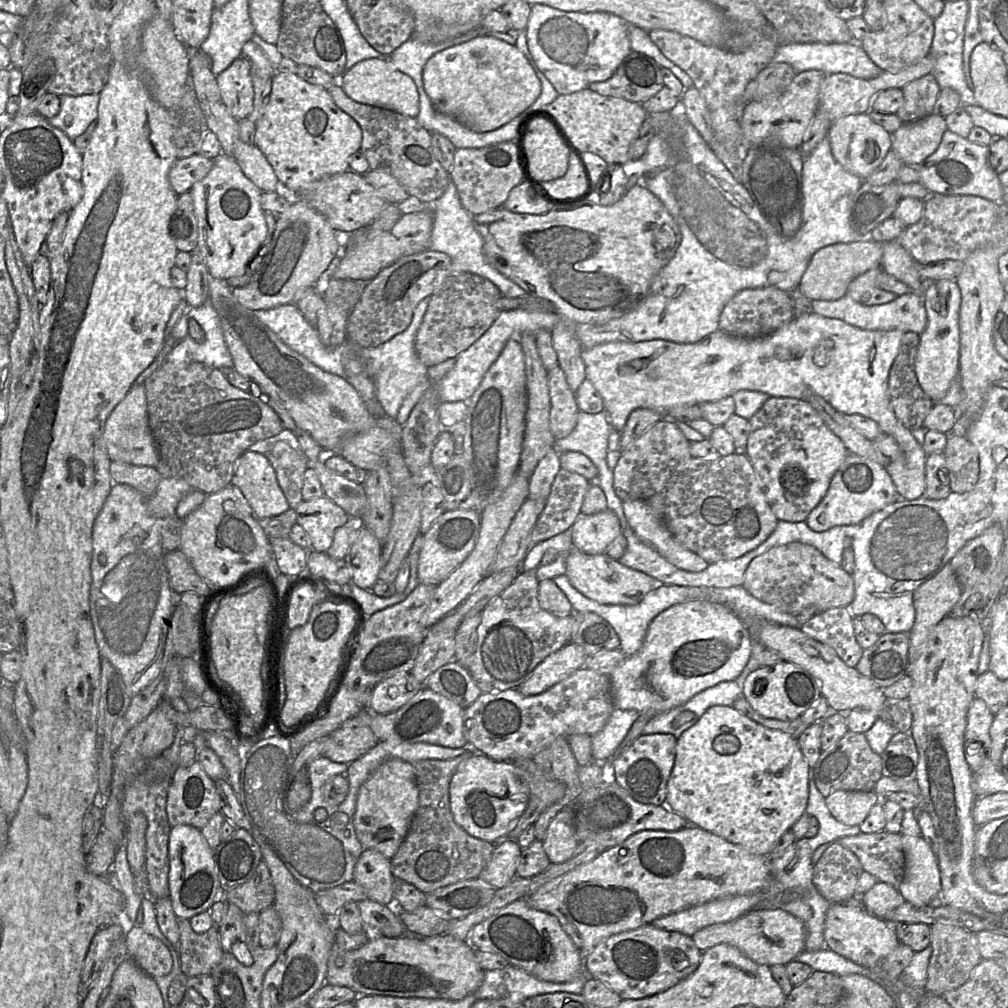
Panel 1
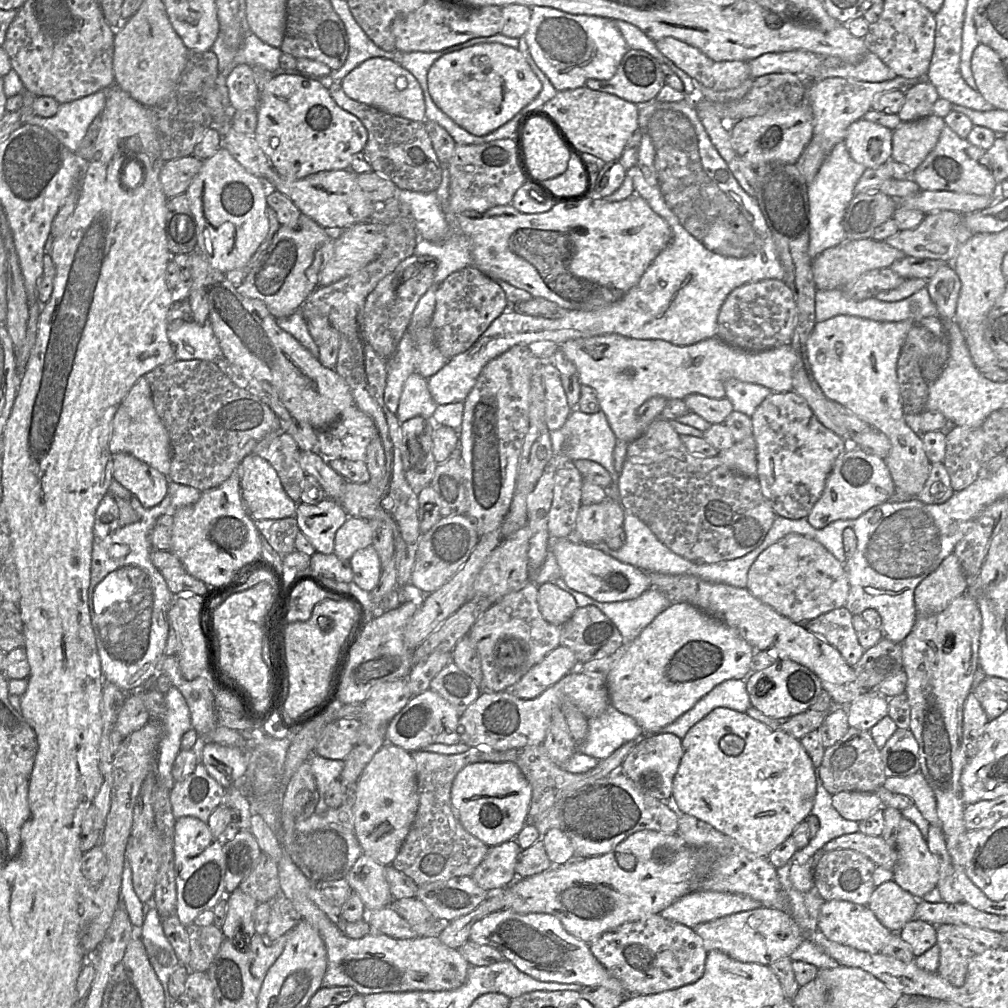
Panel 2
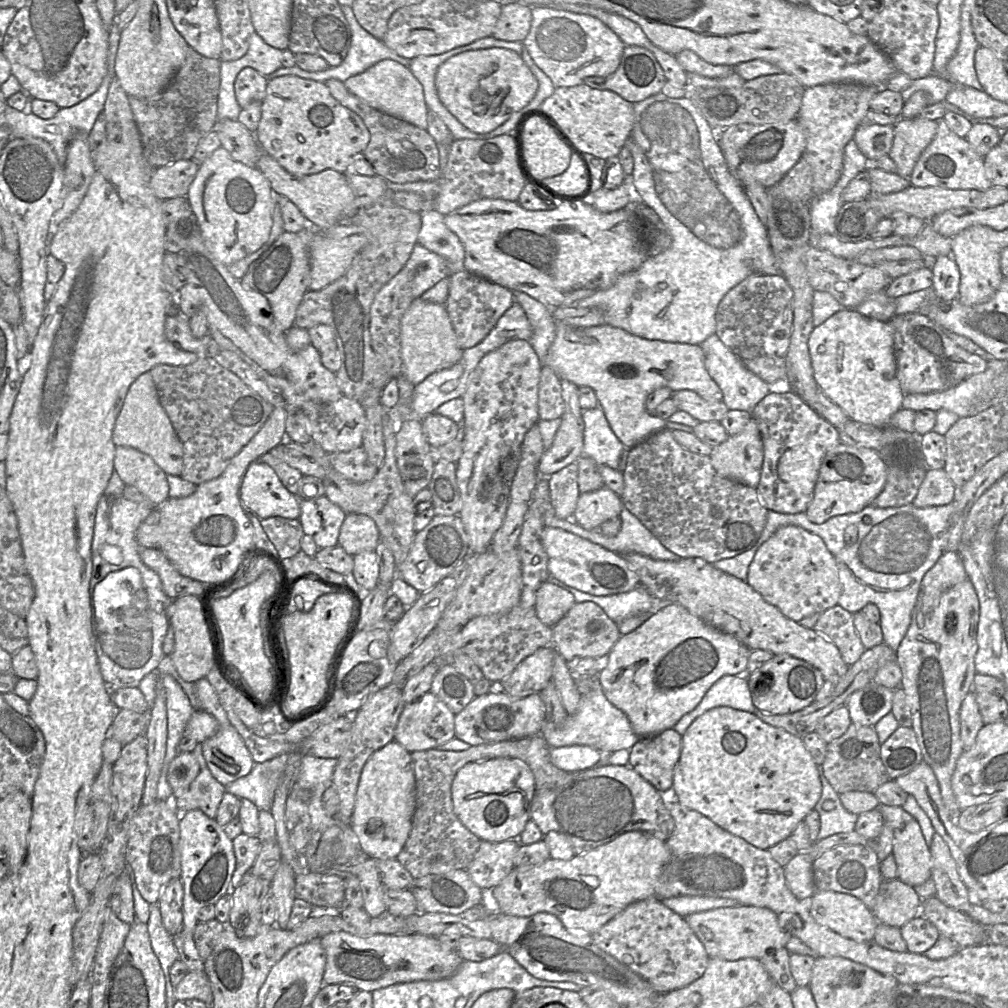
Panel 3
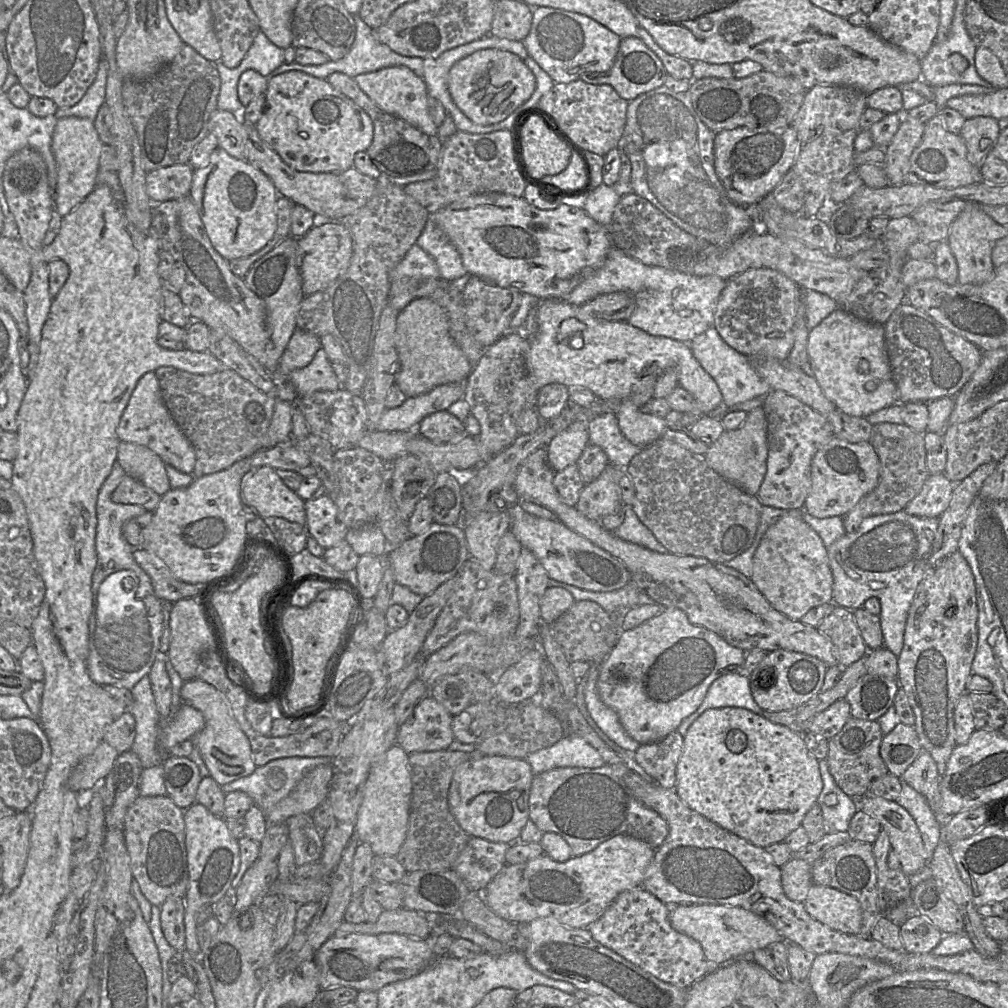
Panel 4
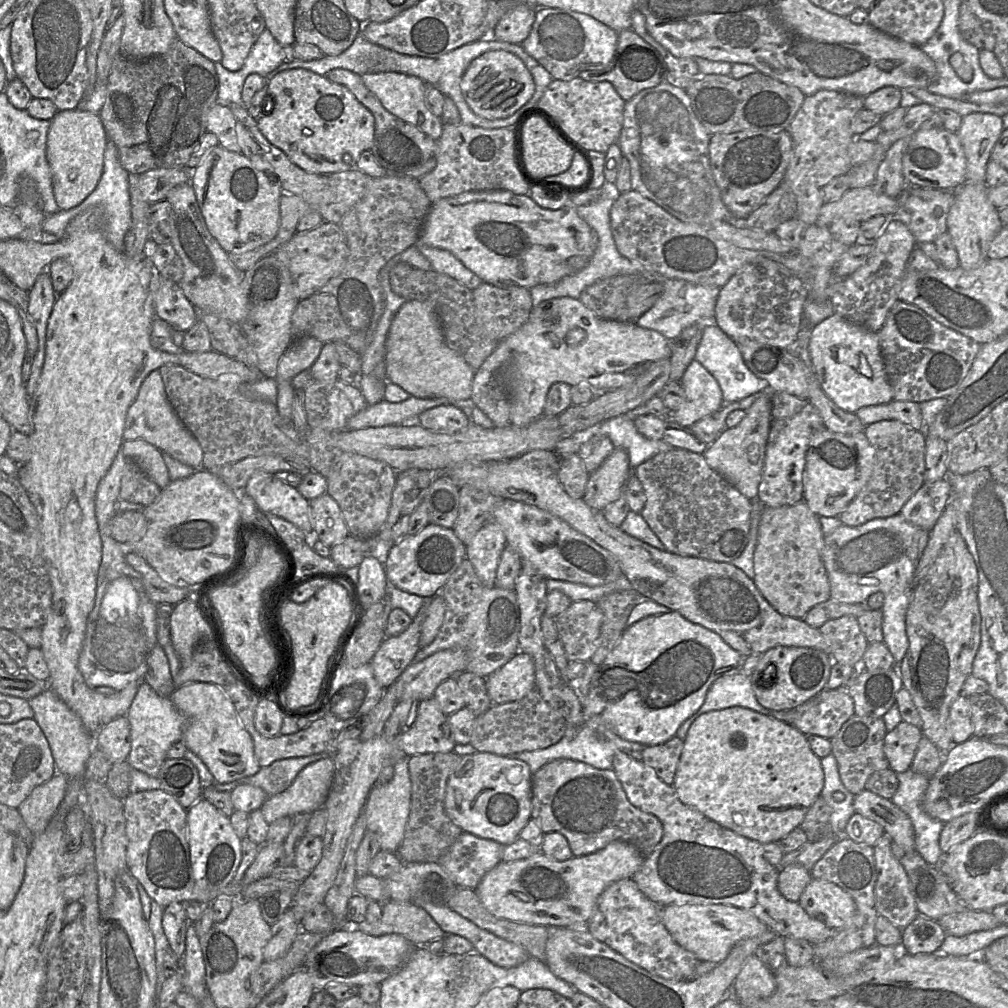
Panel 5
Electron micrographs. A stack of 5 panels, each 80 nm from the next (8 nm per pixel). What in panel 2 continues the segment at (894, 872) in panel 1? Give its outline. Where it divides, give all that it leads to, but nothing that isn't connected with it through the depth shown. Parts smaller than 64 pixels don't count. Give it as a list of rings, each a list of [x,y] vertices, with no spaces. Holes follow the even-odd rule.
[[[860,832],[847,834],[829,841],[821,849],[826,853],[836,849],[851,849],[887,870],[894,870],[898,860],[895,845],[889,845],[881,835],[868,836]]]

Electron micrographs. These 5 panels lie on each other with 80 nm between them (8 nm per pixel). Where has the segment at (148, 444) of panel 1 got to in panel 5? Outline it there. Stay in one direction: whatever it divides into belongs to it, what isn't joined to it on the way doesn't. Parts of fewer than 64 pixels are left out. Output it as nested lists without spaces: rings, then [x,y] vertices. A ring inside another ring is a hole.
[[[153,370],[141,384],[135,401],[127,411],[124,440],[145,440],[162,453],[167,453],[181,463],[199,469],[203,452],[193,434],[182,423],[167,399],[164,384],[158,370]]]

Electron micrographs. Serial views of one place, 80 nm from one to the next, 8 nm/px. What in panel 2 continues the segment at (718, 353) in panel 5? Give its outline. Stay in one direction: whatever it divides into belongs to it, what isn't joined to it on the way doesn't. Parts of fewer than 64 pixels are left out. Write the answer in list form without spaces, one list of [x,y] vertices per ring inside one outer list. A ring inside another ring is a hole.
[[[731,378],[725,381],[726,398],[732,403],[735,411],[752,417],[758,406],[772,393],[771,389]]]

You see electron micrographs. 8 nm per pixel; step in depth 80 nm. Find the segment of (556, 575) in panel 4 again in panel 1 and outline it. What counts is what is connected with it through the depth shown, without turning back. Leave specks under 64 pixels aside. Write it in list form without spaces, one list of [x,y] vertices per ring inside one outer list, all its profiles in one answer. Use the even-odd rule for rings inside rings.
[[[572,549],[566,561],[564,574],[570,584],[582,595],[604,605],[635,605],[659,584],[649,575],[622,565],[605,553],[588,555]]]

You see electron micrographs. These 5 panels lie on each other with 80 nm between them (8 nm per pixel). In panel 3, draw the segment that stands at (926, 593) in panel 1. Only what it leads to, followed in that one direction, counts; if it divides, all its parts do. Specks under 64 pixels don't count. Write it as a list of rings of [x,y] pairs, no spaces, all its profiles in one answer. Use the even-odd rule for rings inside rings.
[[[944,552],[935,565],[929,569],[921,581],[920,590],[945,591],[967,579],[959,553]]]

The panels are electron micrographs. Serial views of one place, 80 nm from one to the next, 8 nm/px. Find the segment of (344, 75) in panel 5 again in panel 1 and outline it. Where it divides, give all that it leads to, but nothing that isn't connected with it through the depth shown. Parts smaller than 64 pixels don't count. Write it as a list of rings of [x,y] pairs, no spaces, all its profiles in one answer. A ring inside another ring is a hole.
[[[340,85],[328,89],[339,109],[351,116],[362,131],[361,152],[370,170],[384,171],[393,176],[406,190],[421,202],[432,205],[448,187],[449,172],[436,159],[431,146],[431,133],[416,120],[399,113],[358,103],[346,95]]]

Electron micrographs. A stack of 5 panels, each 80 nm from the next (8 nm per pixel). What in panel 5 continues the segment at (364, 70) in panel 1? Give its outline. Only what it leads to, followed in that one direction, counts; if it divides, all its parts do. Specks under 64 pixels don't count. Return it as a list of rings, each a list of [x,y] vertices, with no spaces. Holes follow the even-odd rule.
[[[397,72],[368,73],[360,76],[365,86],[377,96],[390,113],[412,124],[434,140],[441,136],[443,123],[441,117],[432,114],[425,105],[427,84],[423,80]]]

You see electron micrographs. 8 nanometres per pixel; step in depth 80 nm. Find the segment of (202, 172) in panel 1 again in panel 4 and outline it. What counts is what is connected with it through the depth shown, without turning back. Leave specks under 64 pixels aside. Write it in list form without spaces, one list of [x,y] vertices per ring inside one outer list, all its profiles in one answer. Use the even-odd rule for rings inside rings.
[[[177,164],[153,170],[146,174],[146,192],[153,203],[179,200],[188,196],[194,169],[187,164]]]

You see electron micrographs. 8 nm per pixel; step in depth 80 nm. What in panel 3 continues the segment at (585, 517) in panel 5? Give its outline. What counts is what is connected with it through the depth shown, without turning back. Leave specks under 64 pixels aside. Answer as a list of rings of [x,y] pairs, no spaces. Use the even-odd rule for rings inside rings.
[[[630,553],[623,556],[634,571],[640,585],[661,603],[675,603],[709,626],[736,638],[749,650],[766,650],[773,655],[789,655],[803,660],[820,671],[825,681],[834,685],[848,667],[837,647],[816,632],[785,617],[779,609],[766,602],[746,581],[729,575],[701,558],[680,558],[676,561],[654,560]]]

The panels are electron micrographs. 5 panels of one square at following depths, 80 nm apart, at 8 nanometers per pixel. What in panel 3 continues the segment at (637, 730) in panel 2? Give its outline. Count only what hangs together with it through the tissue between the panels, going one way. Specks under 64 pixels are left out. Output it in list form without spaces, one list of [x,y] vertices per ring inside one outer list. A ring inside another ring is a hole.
[[[598,676],[589,692],[581,696],[577,712],[572,716],[568,716],[561,727],[544,723],[541,736],[551,748],[585,745],[598,750],[604,755],[618,750],[628,750],[627,748],[630,750],[640,739],[633,731],[628,717],[606,698],[598,681]]]

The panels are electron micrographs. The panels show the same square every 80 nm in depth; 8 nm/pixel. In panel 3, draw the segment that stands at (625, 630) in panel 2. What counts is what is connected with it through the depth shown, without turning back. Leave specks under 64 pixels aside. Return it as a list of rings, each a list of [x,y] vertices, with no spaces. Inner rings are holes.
[[[553,578],[553,580],[549,582],[572,593],[576,603],[593,602],[597,604],[603,609],[606,615],[617,624],[635,615],[655,613],[662,605],[658,599],[653,597],[648,590],[642,586],[637,586],[626,593],[594,596],[568,586],[556,578]]]

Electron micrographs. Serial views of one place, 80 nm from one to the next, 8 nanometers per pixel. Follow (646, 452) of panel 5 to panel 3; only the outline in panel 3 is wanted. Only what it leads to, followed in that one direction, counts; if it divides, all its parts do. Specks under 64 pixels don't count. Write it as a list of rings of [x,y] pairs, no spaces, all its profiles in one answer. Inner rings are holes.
[[[601,406],[583,410],[582,418],[584,421],[582,456],[593,458],[598,465],[618,469],[625,446],[611,429]]]

